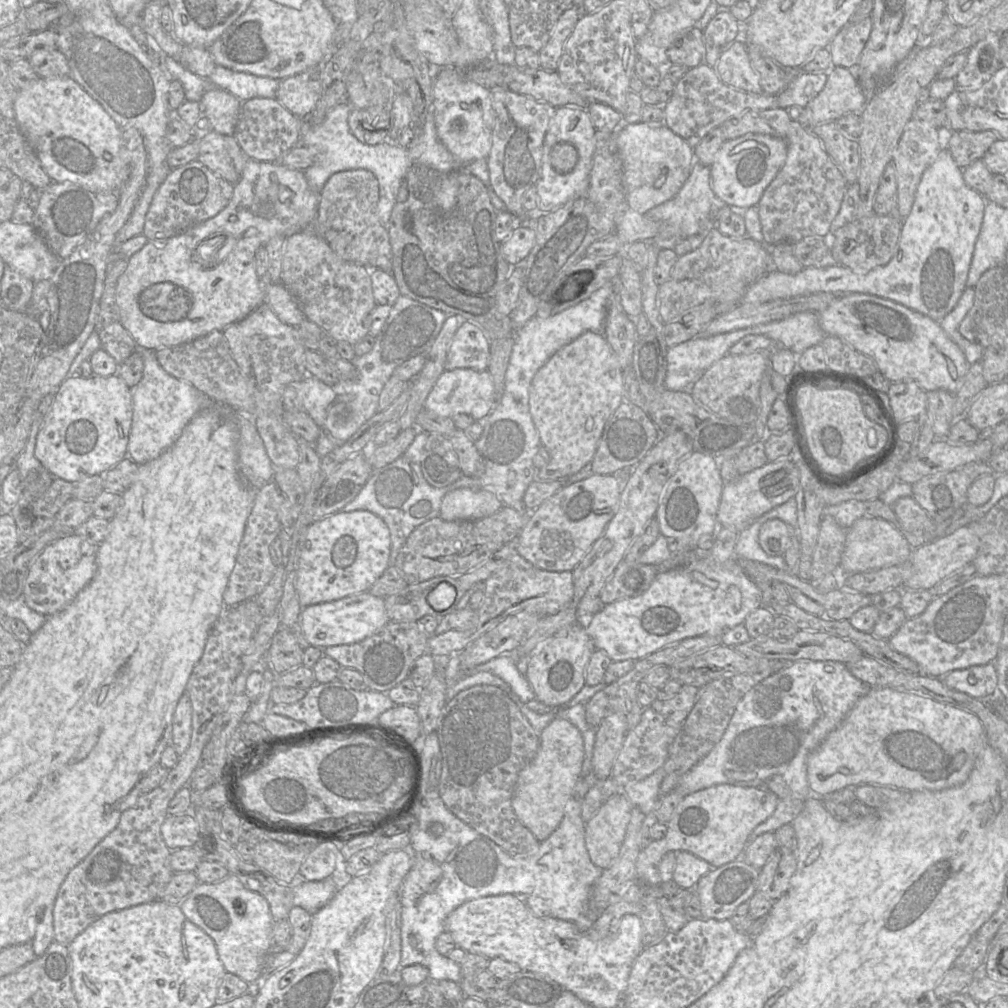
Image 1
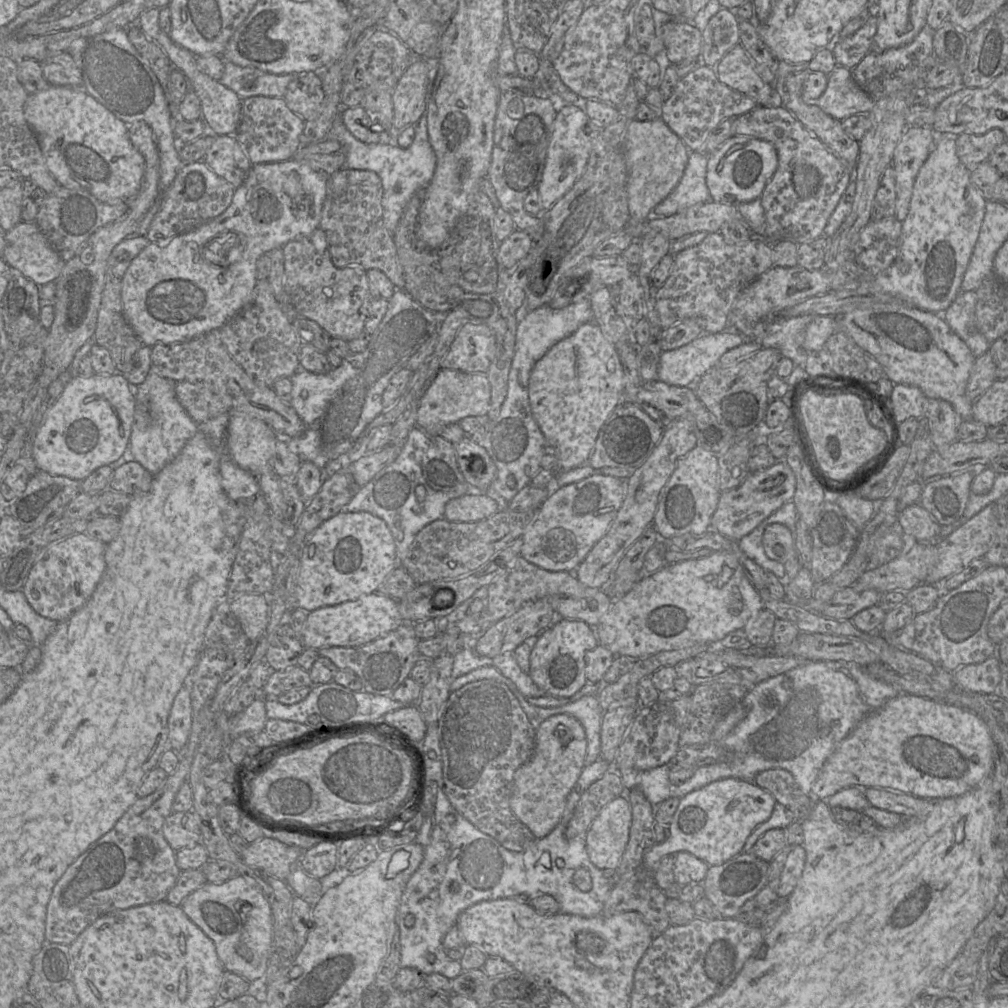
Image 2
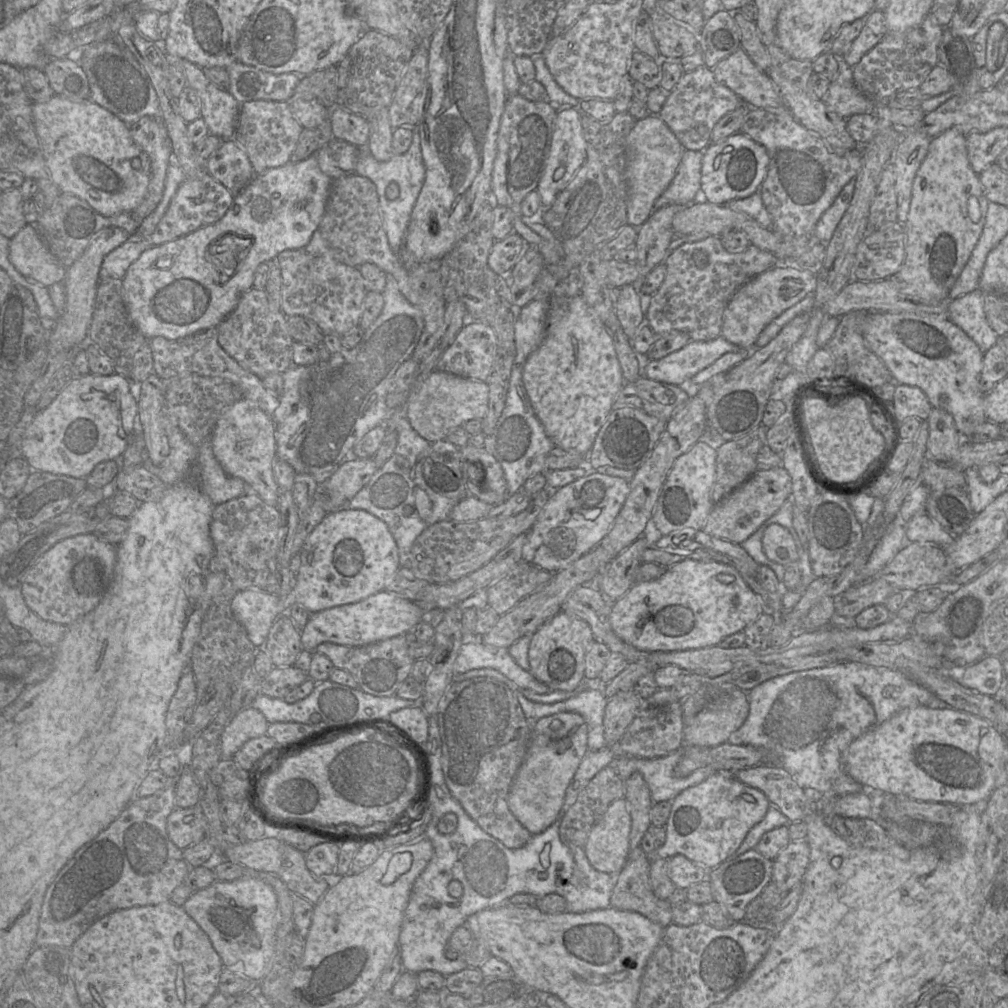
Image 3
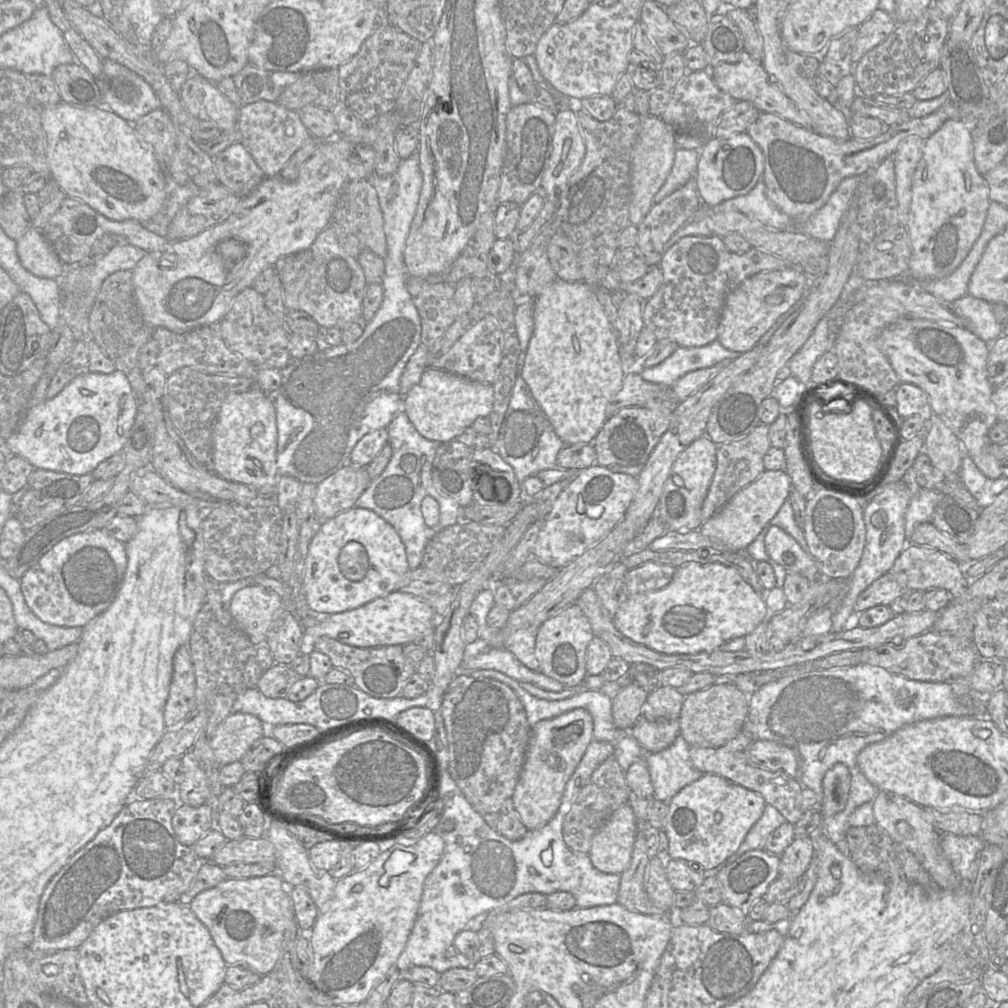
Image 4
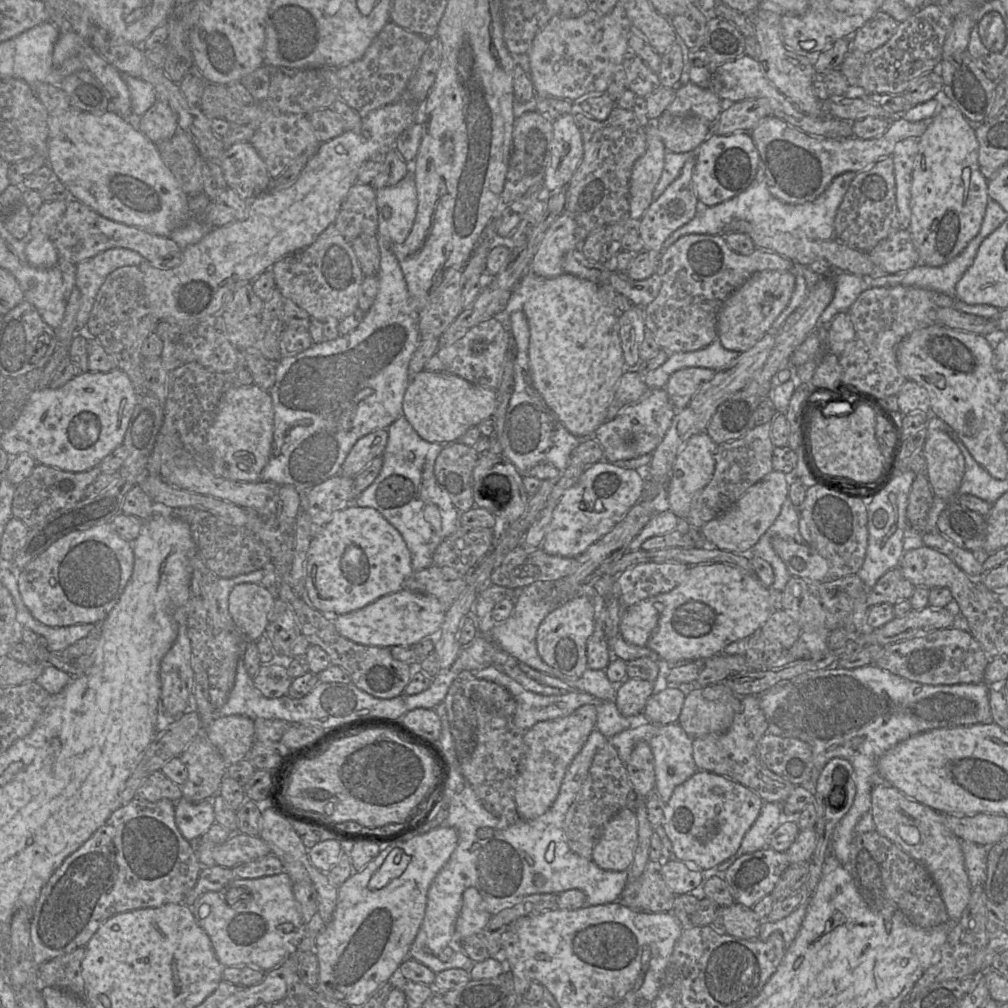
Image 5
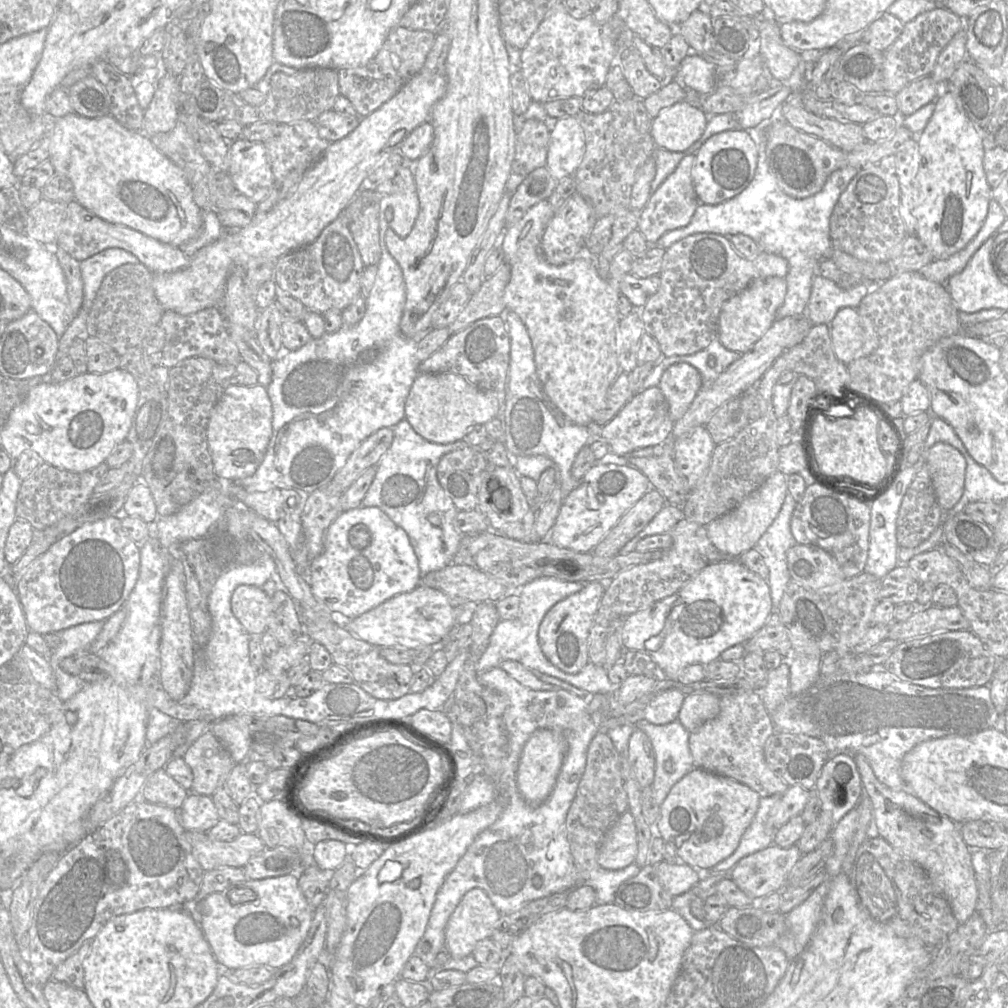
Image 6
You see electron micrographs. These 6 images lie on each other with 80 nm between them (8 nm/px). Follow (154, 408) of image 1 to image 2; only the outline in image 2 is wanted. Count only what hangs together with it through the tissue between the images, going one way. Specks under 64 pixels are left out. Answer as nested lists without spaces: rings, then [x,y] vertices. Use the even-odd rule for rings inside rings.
[[[151,368],[146,380],[135,389],[136,408],[127,455],[154,476],[179,455],[184,445],[198,431],[198,424],[191,419],[178,401],[175,385],[176,381],[159,375]]]

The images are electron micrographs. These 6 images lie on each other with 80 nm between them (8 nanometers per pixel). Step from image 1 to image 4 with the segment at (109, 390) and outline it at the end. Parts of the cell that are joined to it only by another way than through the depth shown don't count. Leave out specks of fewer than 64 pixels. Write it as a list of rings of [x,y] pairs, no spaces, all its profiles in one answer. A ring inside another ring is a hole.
[[[115,370],[110,374],[87,372],[77,375],[69,384],[67,384],[59,394],[52,399],[46,399],[43,402],[28,408],[24,418],[22,419],[16,430],[5,440],[1,441],[4,452],[11,452],[14,455],[27,459],[34,468],[67,473],[72,475],[84,475],[92,473],[93,470],[104,460],[123,450],[127,437],[134,424],[135,417],[138,412],[138,399],[126,375]]]

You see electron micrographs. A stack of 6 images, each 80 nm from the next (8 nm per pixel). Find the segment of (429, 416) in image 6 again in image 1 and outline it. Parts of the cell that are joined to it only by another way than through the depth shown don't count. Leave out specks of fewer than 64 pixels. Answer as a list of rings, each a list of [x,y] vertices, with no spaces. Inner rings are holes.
[[[468,368],[445,370],[437,379],[424,402],[424,410],[433,412],[440,417],[452,419],[458,414],[466,414],[475,421],[483,421],[494,406],[494,383],[488,370],[476,371]]]

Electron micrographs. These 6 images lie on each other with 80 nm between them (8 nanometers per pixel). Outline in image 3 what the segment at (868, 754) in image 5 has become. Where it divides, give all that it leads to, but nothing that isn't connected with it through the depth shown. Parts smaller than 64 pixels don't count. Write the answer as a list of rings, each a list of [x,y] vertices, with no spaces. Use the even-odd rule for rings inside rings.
[[[838,662],[836,664],[823,668],[813,668],[809,670],[792,672],[786,675],[777,676],[754,687],[752,690],[747,692],[747,696],[749,702],[748,717],[743,723],[743,725],[730,735],[726,743],[732,745],[752,745],[760,749],[767,750],[765,751],[765,765],[774,765],[776,767],[783,768],[793,777],[797,784],[803,789],[814,788],[822,792],[823,797],[819,802],[817,802],[817,804],[821,809],[821,814],[823,815],[823,817],[829,825],[830,818],[836,815],[834,813],[835,797],[864,791],[864,786],[855,781],[844,771],[844,753],[848,750],[849,746],[854,740],[856,740],[861,735],[878,727],[883,722],[891,718],[894,714],[898,713],[899,711],[905,708],[915,706],[927,706],[930,708],[942,709],[949,706],[946,702],[944,702],[935,694],[933,694],[930,690],[910,680],[900,671],[891,670],[886,667],[875,667],[859,662]]]

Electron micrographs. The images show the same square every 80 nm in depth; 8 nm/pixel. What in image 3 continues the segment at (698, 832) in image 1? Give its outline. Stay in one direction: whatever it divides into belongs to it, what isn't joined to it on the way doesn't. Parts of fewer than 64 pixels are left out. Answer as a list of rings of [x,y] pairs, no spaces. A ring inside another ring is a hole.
[[[718,771],[696,786],[689,787],[678,794],[672,801],[666,825],[665,843],[656,848],[654,854],[647,854],[650,861],[655,858],[670,859],[683,855],[705,868],[716,868],[726,862],[741,845],[748,832],[766,815],[770,801],[760,790],[739,781],[730,771]]]

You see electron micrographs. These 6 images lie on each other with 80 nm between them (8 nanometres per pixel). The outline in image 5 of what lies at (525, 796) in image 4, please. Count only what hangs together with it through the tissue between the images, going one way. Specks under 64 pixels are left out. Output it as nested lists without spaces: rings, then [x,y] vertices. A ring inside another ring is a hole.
[[[586,704],[566,717],[538,722],[525,732],[515,787],[515,802],[520,819],[534,820],[552,806],[569,765],[596,728],[596,721],[595,705]]]

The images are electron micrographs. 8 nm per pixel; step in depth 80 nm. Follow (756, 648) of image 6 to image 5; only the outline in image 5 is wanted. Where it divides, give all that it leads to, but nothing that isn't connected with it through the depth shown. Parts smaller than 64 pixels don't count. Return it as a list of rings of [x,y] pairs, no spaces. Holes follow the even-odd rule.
[[[774,610],[760,632],[766,641],[778,641],[788,650],[796,643],[802,630],[784,610]]]

